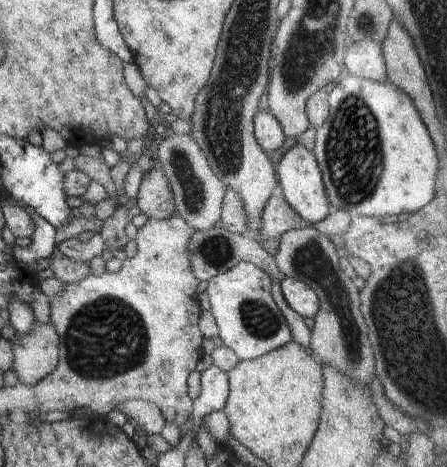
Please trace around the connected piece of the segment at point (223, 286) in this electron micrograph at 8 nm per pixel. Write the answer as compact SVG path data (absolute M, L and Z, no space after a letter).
M240 262L231 270L211 278L208 283L206 292L211 303L211 314L215 317L216 325L219 327L219 336L223 345L231 348L240 360L261 358L261 356L265 356L265 354L269 354L269 352L273 352L273 350L277 350L292 341L289 325L273 300L272 284L269 275L264 270L252 262Z

